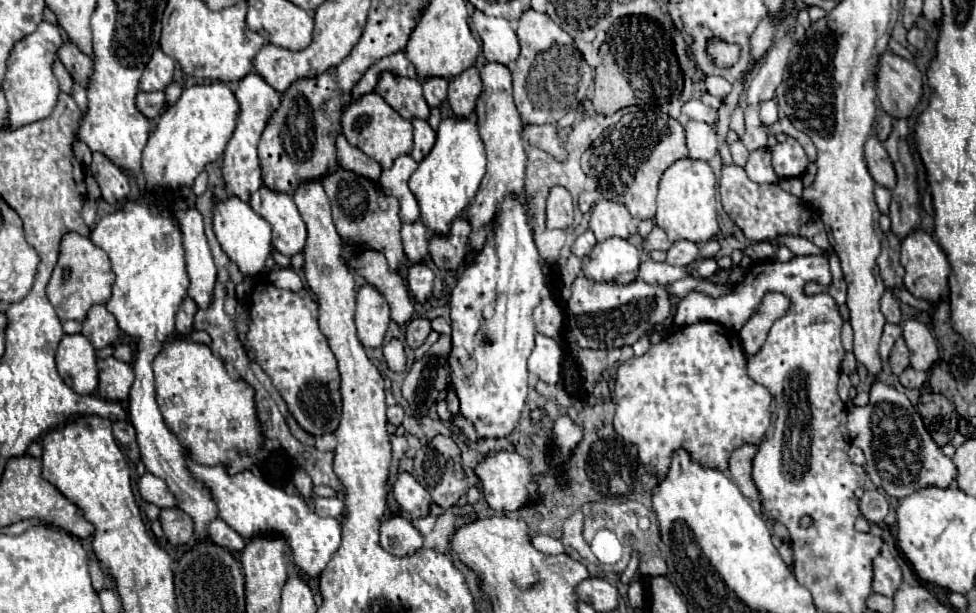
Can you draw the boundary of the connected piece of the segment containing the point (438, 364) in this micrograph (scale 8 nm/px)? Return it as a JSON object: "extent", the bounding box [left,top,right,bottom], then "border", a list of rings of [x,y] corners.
{"extent":[402,336,450,416],"border":[[[440,336],[440,340],[424,354],[424,358],[416,360],[414,366],[412,366],[412,370],[408,372],[408,376],[406,376],[404,384],[402,384],[402,396],[410,402],[412,410],[416,412],[416,416],[428,414],[430,406],[448,388],[448,378],[450,378],[448,356],[450,356],[450,336]]]}

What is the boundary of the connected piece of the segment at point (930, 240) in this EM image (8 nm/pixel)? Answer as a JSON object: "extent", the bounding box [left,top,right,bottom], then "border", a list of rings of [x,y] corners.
{"extent":[900,230,950,302],"border":[[[916,230],[912,234],[908,234],[902,240],[902,252],[900,252],[900,264],[906,270],[904,276],[904,286],[908,288],[908,292],[914,298],[922,298],[928,302],[938,302],[942,292],[948,288],[948,274],[950,274],[950,262],[944,254],[944,250],[940,248],[940,244],[936,242],[934,236],[930,236],[924,230]]]}

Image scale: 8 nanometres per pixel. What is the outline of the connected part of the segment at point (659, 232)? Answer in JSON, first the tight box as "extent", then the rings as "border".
{"extent":[644,226,672,252],"border":[[[654,226],[648,240],[644,240],[644,248],[650,252],[650,250],[668,250],[672,246],[670,238],[666,236],[666,232],[660,228],[660,226]]]}

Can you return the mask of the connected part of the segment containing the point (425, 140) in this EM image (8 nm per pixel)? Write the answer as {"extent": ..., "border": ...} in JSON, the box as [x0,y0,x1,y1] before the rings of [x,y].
{"extent":[412,118,436,162],"border":[[[414,118],[412,120],[414,126],[414,148],[412,148],[412,158],[416,162],[420,162],[422,158],[426,158],[426,154],[430,154],[430,150],[434,148],[436,142],[436,132],[430,128],[428,122]]]}

